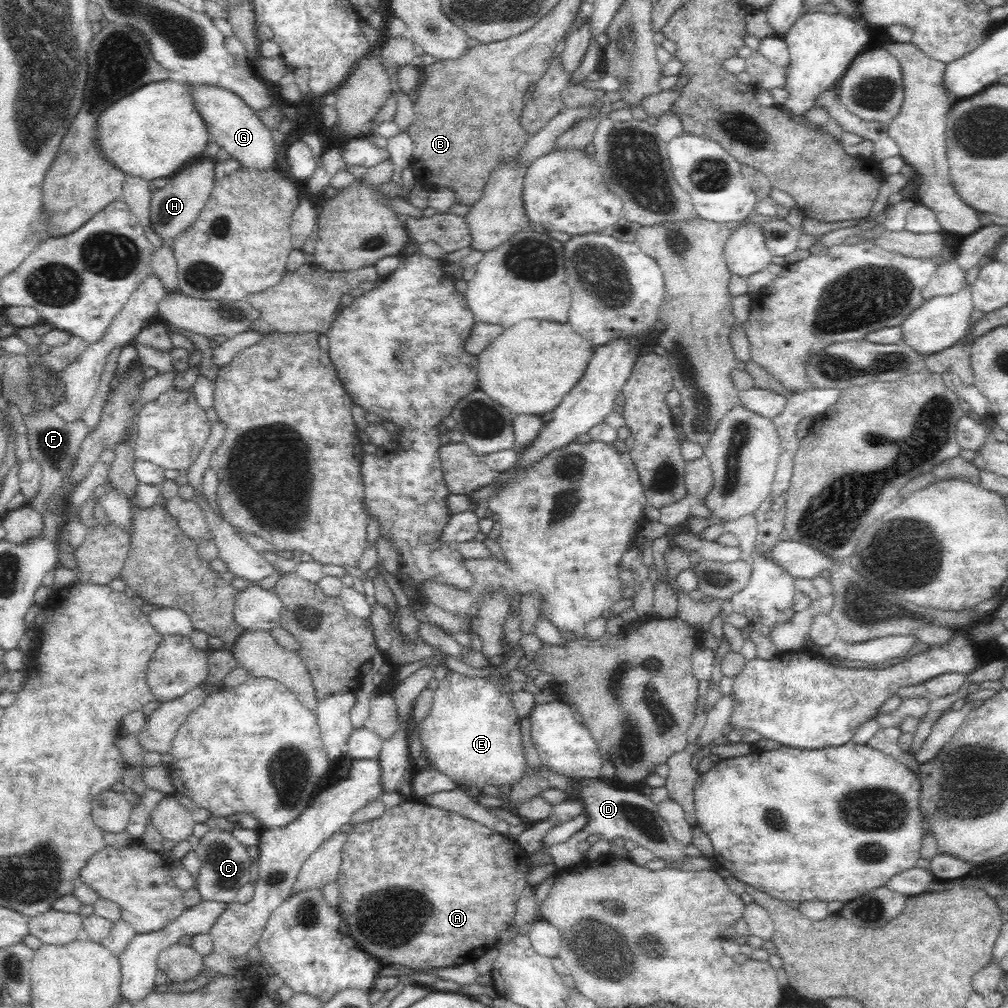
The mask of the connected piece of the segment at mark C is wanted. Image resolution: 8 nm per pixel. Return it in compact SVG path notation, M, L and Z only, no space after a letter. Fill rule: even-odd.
M211 829L202 836L194 850L201 862L198 878L194 882L202 900L234 902L240 887L250 882L250 864L253 859L248 855L246 847L230 831Z

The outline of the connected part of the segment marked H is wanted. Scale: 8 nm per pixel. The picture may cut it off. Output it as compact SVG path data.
M200 158L184 165L167 177L166 186L153 192L150 202L150 227L162 237L163 241L172 244L173 238L184 232L198 218L215 185L216 163L215 159Z

